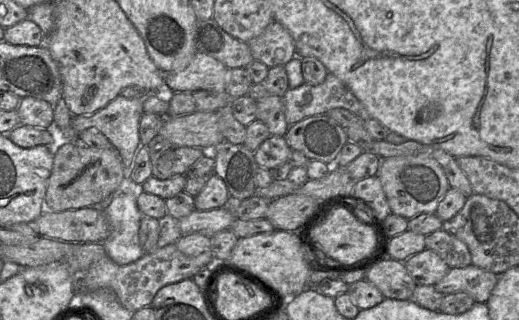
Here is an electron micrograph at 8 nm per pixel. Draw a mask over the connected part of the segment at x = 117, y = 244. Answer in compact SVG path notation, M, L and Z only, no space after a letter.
M117 192L99 204L87 206L104 210L110 234L103 245L107 256L119 265L130 264L144 255L138 235L143 214L136 200L134 194Z

